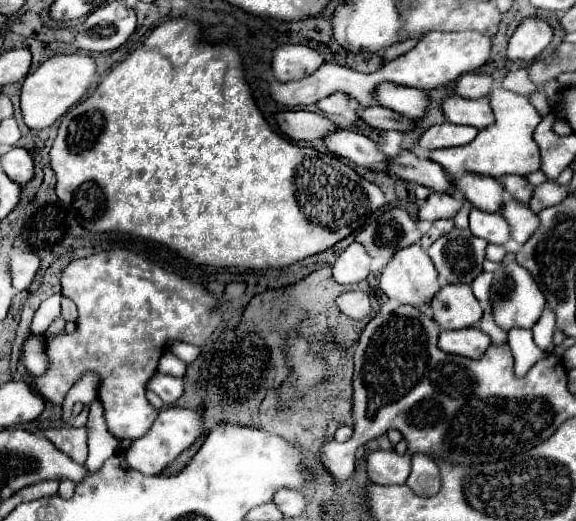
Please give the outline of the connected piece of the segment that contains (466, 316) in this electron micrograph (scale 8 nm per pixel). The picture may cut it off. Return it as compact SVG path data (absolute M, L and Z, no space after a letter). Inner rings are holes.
M447 284L431 300L435 322L441 330L457 330L475 326L481 320L483 308L473 296L469 284Z

